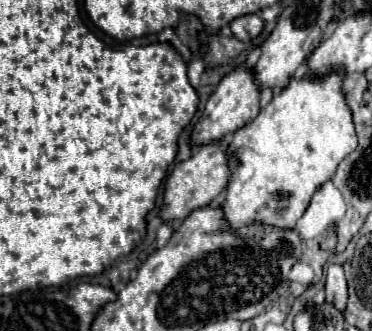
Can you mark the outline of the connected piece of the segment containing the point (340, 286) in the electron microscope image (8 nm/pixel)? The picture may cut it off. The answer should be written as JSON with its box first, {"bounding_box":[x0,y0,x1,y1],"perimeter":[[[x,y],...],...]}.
{"bounding_box":[326,263,348,311],"perimeter":[[[330,263],[328,271],[326,271],[326,301],[332,303],[336,309],[344,311],[346,299],[348,299],[348,291],[346,291],[344,269],[342,269],[342,265]]]}

